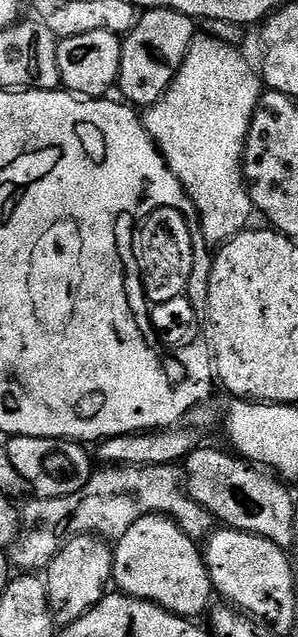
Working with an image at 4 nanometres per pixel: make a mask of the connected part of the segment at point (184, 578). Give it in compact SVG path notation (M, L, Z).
M147 514L130 524L130 532L114 546L112 581L119 593L144 598L180 618L199 619L199 614L213 605L212 581L201 547L166 514Z

